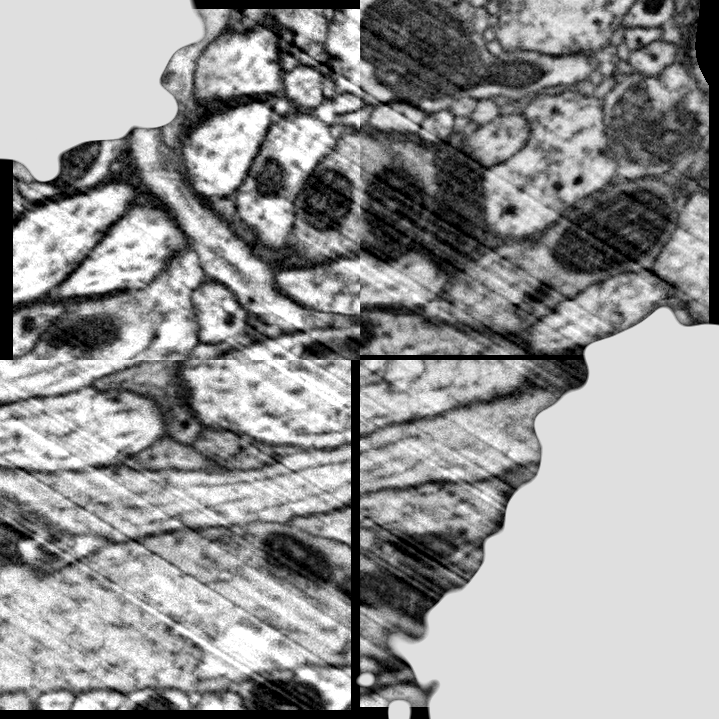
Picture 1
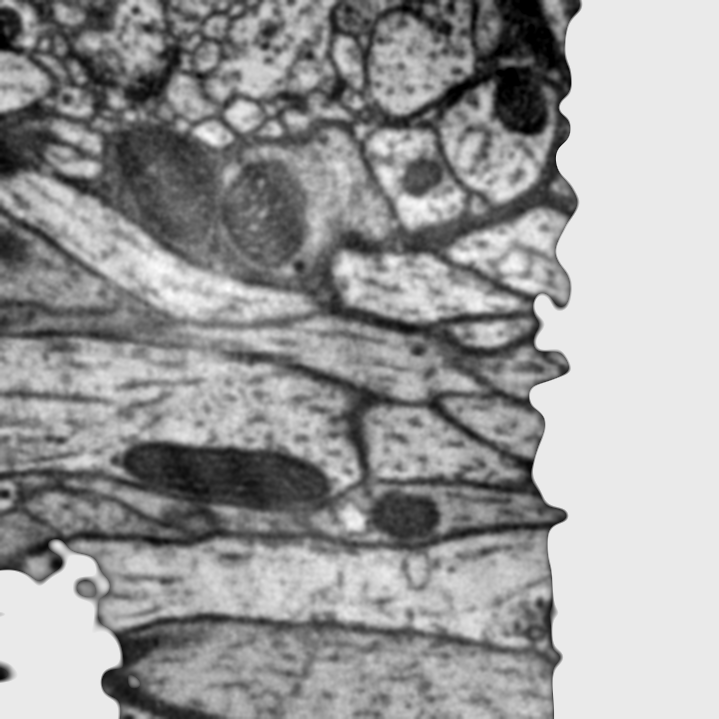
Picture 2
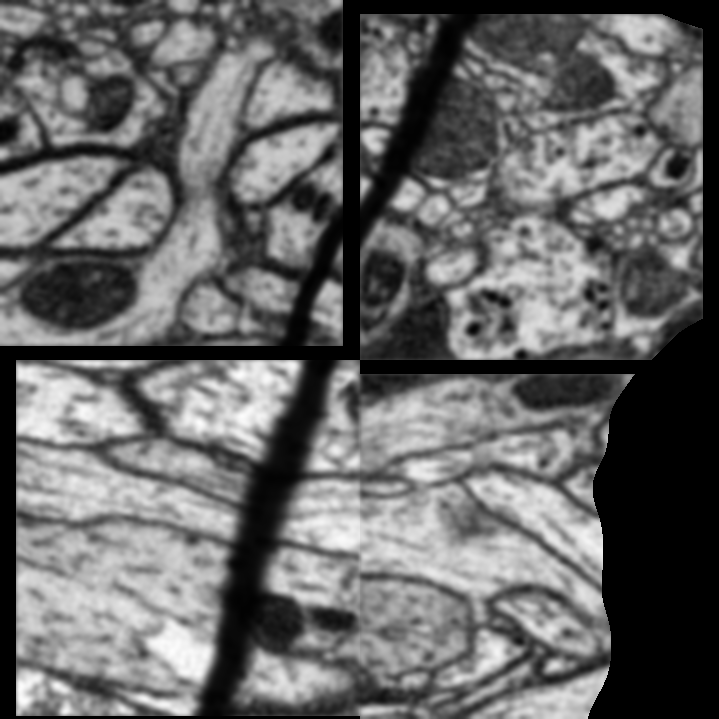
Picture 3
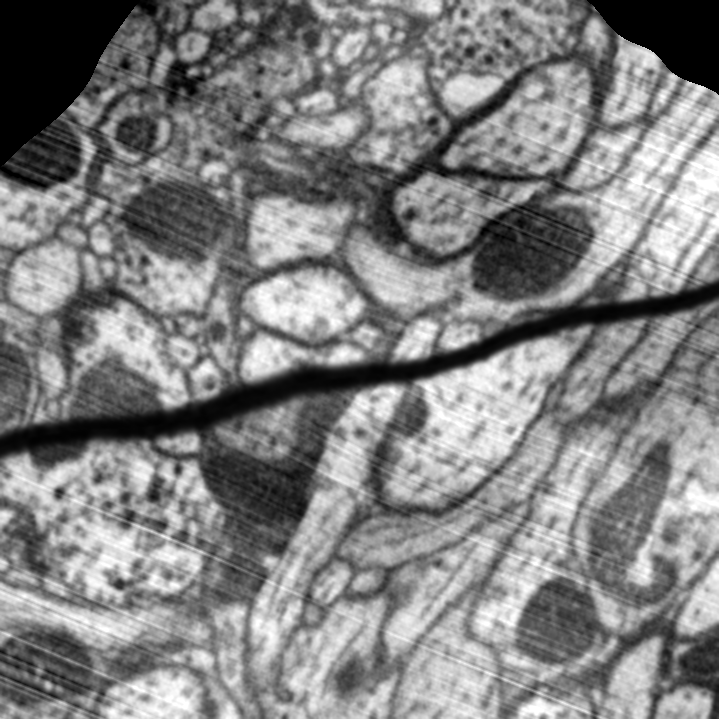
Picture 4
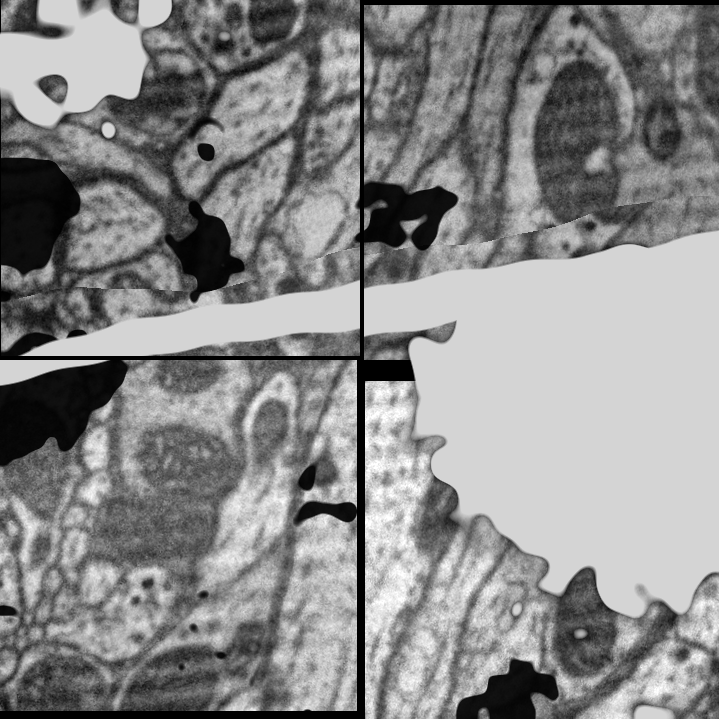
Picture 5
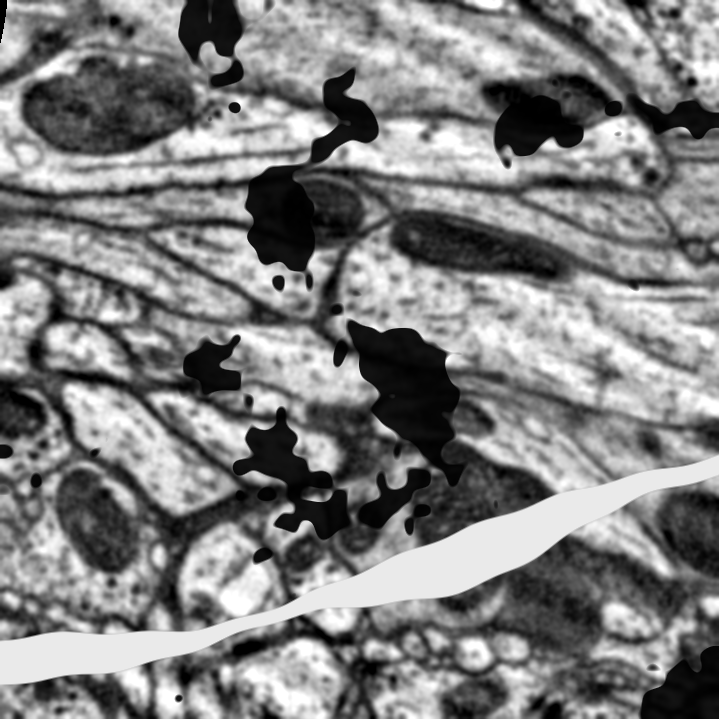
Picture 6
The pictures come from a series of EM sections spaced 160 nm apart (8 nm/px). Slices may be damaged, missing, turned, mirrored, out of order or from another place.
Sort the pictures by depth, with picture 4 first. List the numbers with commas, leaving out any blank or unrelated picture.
4, 3, 1, 5, 6, 2

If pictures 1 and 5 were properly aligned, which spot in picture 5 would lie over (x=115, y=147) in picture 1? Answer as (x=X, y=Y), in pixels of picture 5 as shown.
(x=152, y=140)

